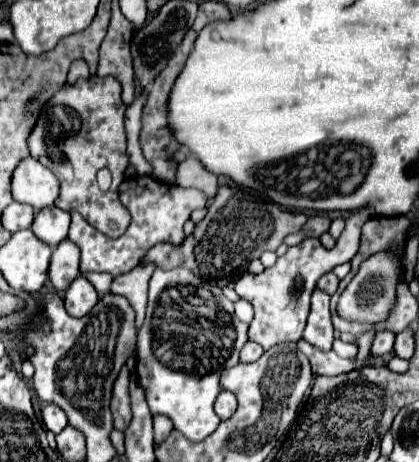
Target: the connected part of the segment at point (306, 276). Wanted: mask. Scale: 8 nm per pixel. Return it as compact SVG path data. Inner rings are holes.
M372 206L360 208L348 216L346 230L338 238L336 246L326 250L318 238L306 238L302 244L292 246L284 256L278 258L278 262L272 268L266 268L262 274L250 274L238 278L236 292L248 300L254 306L254 320L248 328L248 338L252 342L258 342L264 350L268 350L274 344L282 342L298 342L302 338L302 330L306 326L306 318L310 312L310 296L316 288L316 280L330 272L334 266L350 262L352 256L360 248L360 228L362 224L372 218L376 212Z

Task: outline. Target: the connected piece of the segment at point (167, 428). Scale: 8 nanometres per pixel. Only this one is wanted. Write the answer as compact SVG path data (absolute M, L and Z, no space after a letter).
M162 414L154 416L154 444L160 444L172 430L174 426L168 416L162 416Z

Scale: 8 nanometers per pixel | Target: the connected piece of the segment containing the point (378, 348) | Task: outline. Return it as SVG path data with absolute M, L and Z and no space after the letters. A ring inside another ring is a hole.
M380 330L374 338L374 344L372 344L372 354L376 356L382 356L382 354L388 354L394 346L394 332L390 330Z

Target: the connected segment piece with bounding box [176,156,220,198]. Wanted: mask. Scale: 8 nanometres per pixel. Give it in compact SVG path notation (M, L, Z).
M194 156L186 158L184 162L180 162L178 166L178 180L176 180L178 186L182 188L198 188L198 190L204 190L208 198L212 198L218 190L218 176L208 172L202 162Z

